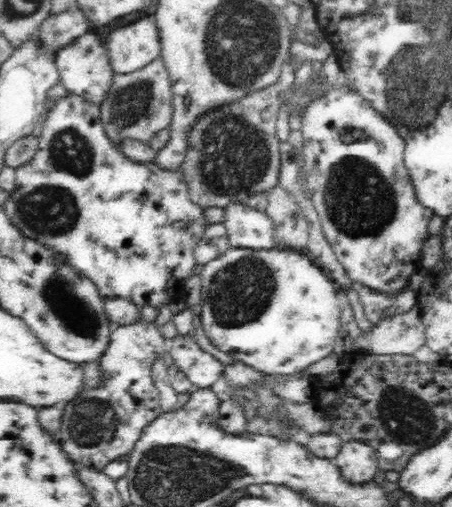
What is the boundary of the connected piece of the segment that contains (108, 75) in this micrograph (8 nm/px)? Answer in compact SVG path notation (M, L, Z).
M94 29L59 50L57 68L61 73L64 93L71 93L99 106L111 91L115 73L110 65L101 31Z

